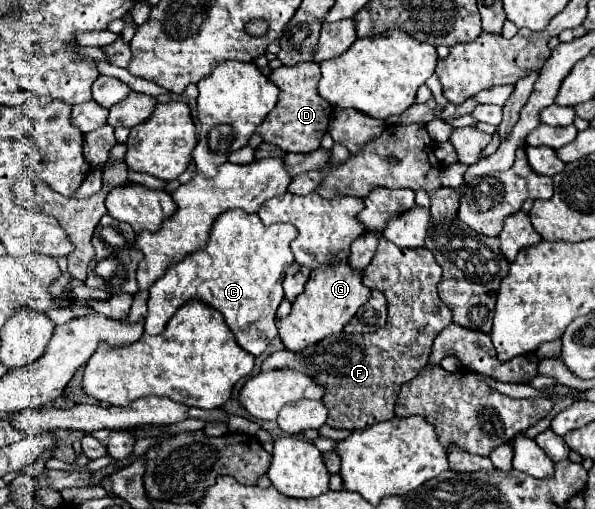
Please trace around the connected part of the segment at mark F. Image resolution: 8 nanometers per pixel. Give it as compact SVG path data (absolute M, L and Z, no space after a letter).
M380 236L378 250L364 268L364 284L372 290L378 288L386 296L386 326L374 334L332 334L300 352L282 348L262 362L262 372L294 370L320 384L326 390L322 402L328 408L326 424L330 428L354 430L394 418L398 388L418 376L422 370L422 356L426 368L434 338L452 322L452 312L436 290L440 278L442 268L428 248L398 248Z

